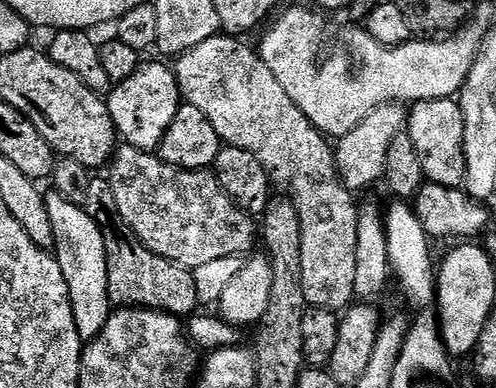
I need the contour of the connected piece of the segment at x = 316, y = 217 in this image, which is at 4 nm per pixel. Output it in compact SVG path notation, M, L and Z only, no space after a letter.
M219 35L212 39L204 39L204 43L200 43L200 47L192 47L186 53L177 54L176 60L173 62L174 78L182 92L182 100L185 104L198 108L201 113L208 118L208 123L212 123L216 135L220 135L223 146L231 145L232 147L240 147L240 151L248 151L251 155L256 155L256 159L260 159L260 167L264 167L264 171L268 171L271 182L275 186L278 185L283 194L290 198L290 202L296 207L296 211L300 215L300 247L302 248L302 282L304 283L304 295L306 296L307 306L316 309L333 309L335 311L345 311L350 308L355 300L354 288L356 287L356 223L358 222L359 202L354 201L355 194L346 188L342 182L341 175L338 174L338 164L334 158L334 149L331 142L319 131L313 123L304 115L304 111L300 111L300 107L296 107L296 103L292 103L292 99L288 99L288 94L284 92L284 87L280 87L280 83L276 80L276 75L272 75L272 71L268 71L268 67L263 63L262 58L258 56L253 48L249 49L245 45L245 40L239 39L234 35Z

